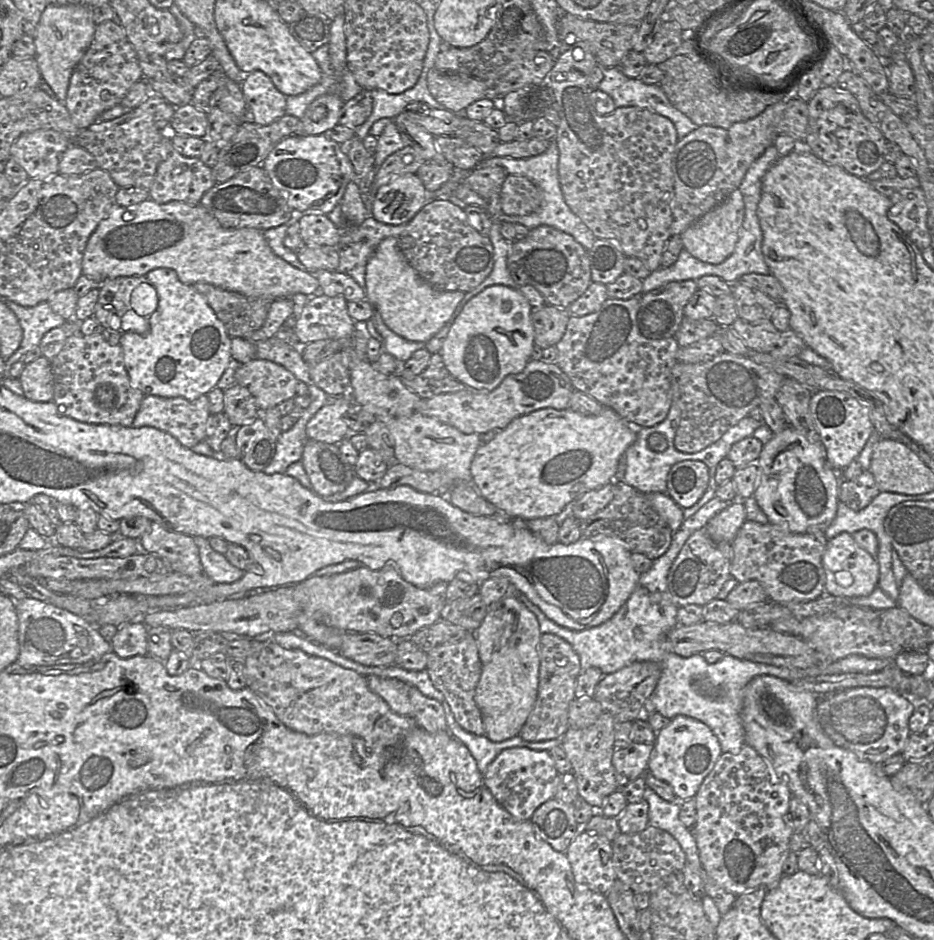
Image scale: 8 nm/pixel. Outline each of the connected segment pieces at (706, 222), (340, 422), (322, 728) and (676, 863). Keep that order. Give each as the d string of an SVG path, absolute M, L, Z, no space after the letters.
M739 189L734 190L718 206L699 218L681 235L684 248L696 259L718 265L724 262L734 251L740 236L745 216L745 204Z
M350 384L350 391L347 394L341 394L333 404L322 406L317 413L308 421L306 425L306 434L308 439L319 442L338 445L343 439L349 437L349 428L345 422L345 414L353 407L361 407L354 403L353 389Z
M253 641L253 652L244 660L245 687L248 687L289 729L308 735L329 733L352 735L364 740L368 748L386 748L398 744L418 727L413 716L395 713L372 692L366 678L354 670L343 668L327 659L312 656L301 649L286 649L276 642Z
M648 825L636 834L620 833L612 841L613 866L618 878L634 893L656 892L665 886L666 878L687 864L686 855L676 839L668 832Z

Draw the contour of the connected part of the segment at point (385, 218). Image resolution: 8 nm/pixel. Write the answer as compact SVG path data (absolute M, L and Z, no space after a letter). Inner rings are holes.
M416 174L393 178L376 191L370 215L388 225L407 224L429 201L429 193Z

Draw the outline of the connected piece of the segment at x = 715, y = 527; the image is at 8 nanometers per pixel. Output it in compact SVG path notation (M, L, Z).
M735 500L707 522L706 531L714 542L731 543L734 540L738 530L747 520L743 501Z

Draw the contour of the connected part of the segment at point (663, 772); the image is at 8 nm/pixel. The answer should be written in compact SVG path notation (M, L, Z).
M678 715L657 732L648 761L648 772L668 783L679 802L694 798L706 776L722 754L718 738L703 722Z

